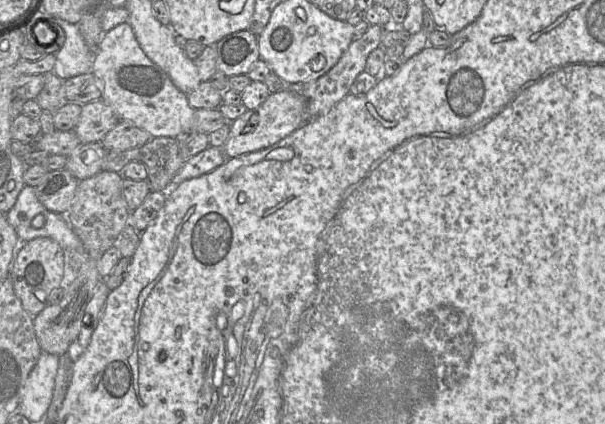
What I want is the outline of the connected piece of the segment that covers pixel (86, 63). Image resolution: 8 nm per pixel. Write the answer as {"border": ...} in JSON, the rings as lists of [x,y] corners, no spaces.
{"border":[[[63,19],[56,22],[65,32],[65,43],[56,53],[53,69],[63,81],[82,74],[92,73],[96,51],[92,51],[83,39],[77,24]]]}

